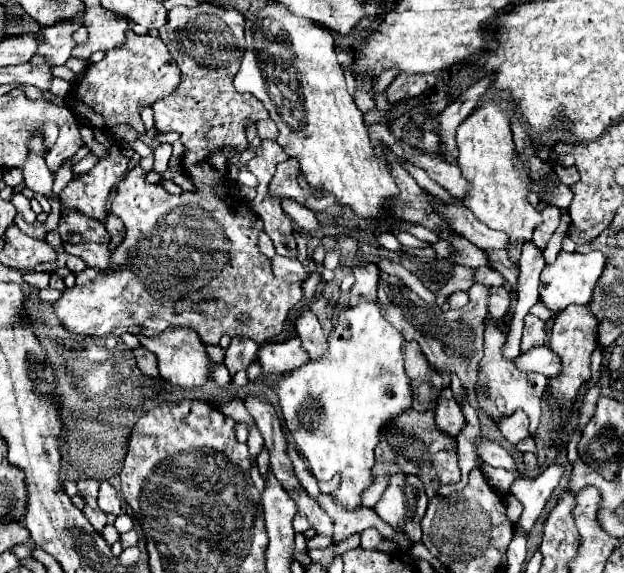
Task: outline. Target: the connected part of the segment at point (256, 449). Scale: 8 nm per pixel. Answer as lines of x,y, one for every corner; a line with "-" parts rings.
256,427
250,431
246,445
248,445
248,451
250,451
250,463
256,463
256,457
260,455
260,451
262,451
262,447
264,447
262,435
260,435
260,431
258,431

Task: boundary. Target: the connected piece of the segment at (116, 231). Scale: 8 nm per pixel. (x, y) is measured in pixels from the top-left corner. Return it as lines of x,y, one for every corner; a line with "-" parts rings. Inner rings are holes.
108,213
108,217
104,219
104,227
108,229
108,233
110,233
110,243
108,243
108,247
110,249
114,249
114,247
118,247
120,245
120,241
124,239
124,227
122,227
122,223
120,223
120,219
116,219
116,215
112,215
112,213

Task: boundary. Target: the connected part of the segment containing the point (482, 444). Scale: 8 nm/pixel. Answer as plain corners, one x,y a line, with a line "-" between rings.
480,437
476,439
476,453
480,455
480,459
484,463
488,463
490,467
504,467
504,469
518,469
518,461
514,459
514,455
510,455
504,447
500,447
498,443

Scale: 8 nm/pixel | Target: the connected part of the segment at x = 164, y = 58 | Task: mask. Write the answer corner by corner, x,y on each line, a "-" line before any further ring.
126,31
126,45
122,49
112,49
106,53
106,57
98,63
92,63
86,67
86,77
80,83
72,83
70,93
66,95
66,107
72,109
76,119
80,123
88,123
90,127
102,129
102,131
112,131
114,125
118,123
128,123
134,127
138,133
144,133
146,127
140,119
140,105
152,105
156,99
170,95
180,83
180,71
168,51
168,47
162,43
162,39
154,39
150,35
136,35
134,31

